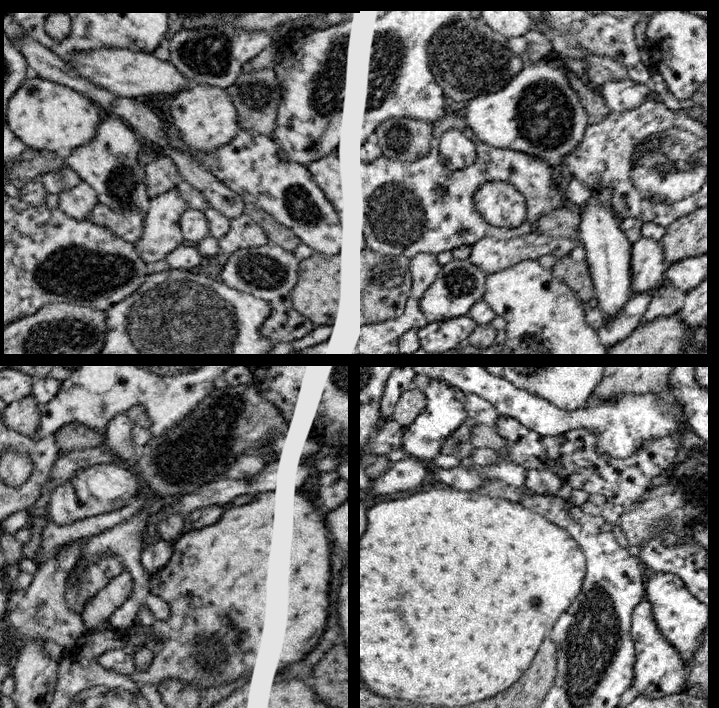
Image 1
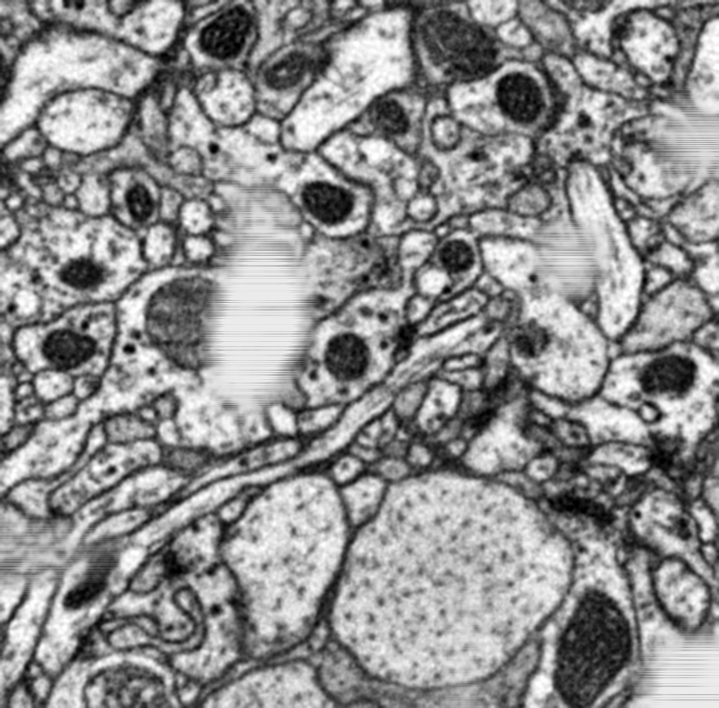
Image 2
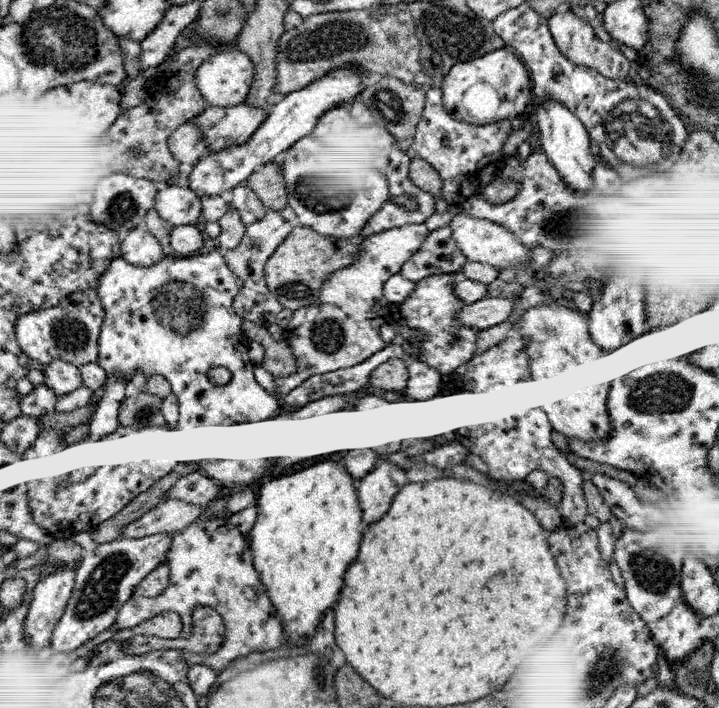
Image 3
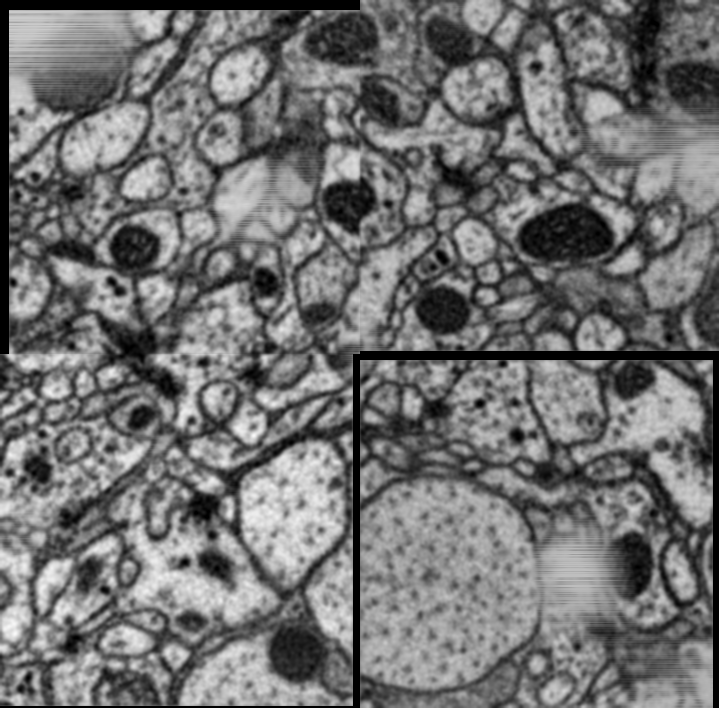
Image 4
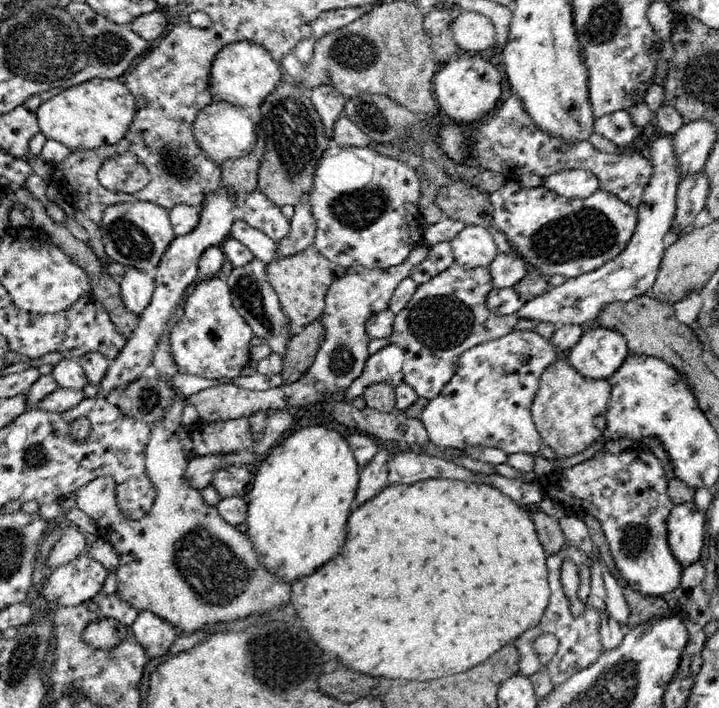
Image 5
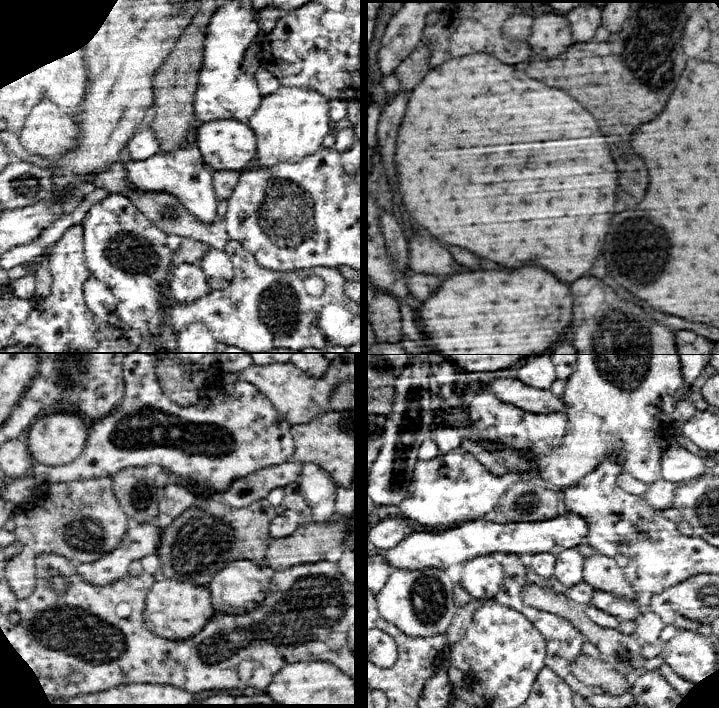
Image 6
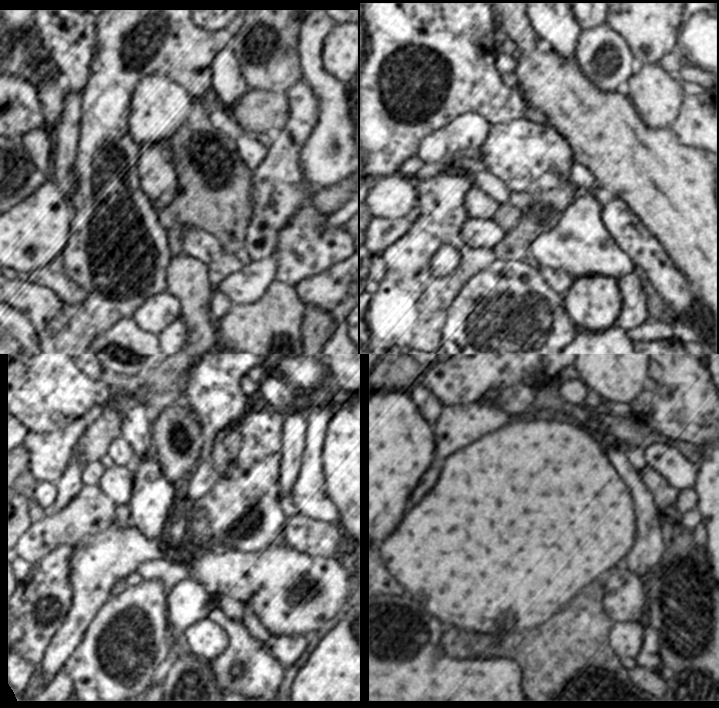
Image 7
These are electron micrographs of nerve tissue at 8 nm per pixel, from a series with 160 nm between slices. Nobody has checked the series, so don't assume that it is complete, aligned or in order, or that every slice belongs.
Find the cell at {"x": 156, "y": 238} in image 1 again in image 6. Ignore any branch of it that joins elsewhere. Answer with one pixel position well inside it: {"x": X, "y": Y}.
{"x": 481, "y": 577}

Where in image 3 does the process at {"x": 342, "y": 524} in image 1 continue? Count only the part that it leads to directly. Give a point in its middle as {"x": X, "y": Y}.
{"x": 376, "y": 493}

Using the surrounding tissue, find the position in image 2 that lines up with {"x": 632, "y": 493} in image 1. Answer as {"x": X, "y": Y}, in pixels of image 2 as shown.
{"x": 632, "y": 476}

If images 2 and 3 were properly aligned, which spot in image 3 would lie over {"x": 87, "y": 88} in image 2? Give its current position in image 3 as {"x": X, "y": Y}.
{"x": 73, "y": 81}

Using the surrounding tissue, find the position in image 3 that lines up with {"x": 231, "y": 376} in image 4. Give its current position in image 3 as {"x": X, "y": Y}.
{"x": 224, "y": 361}

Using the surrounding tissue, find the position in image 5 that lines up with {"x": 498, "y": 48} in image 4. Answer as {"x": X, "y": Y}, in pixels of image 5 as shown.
{"x": 498, "y": 59}

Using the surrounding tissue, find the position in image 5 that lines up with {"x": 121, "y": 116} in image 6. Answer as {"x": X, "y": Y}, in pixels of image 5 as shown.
{"x": 686, "y": 301}

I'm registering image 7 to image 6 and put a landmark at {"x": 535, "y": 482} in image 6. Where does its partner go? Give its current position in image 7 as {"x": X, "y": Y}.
{"x": 199, "y": 474}

